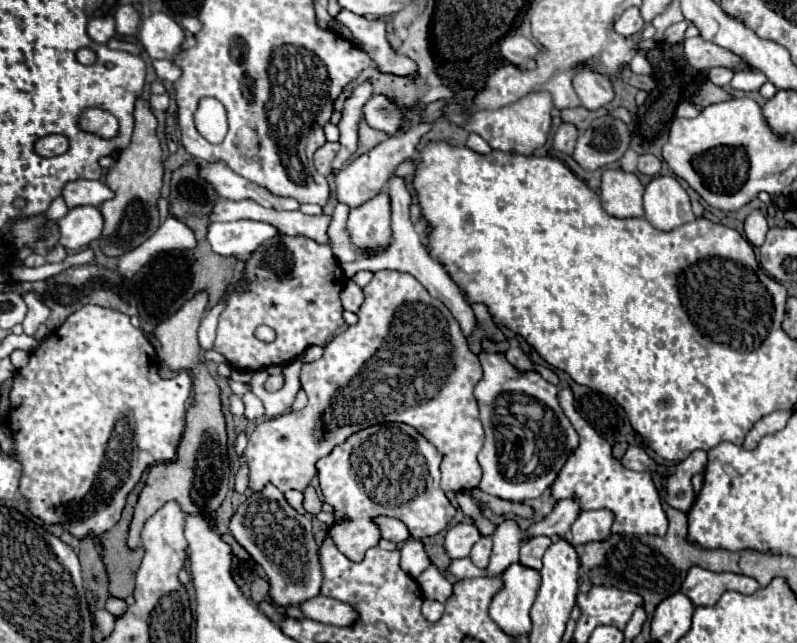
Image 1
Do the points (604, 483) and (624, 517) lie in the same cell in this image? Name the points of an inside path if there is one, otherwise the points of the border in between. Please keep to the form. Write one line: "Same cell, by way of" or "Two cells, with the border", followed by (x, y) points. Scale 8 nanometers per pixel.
Same cell, by way of (615, 501)

